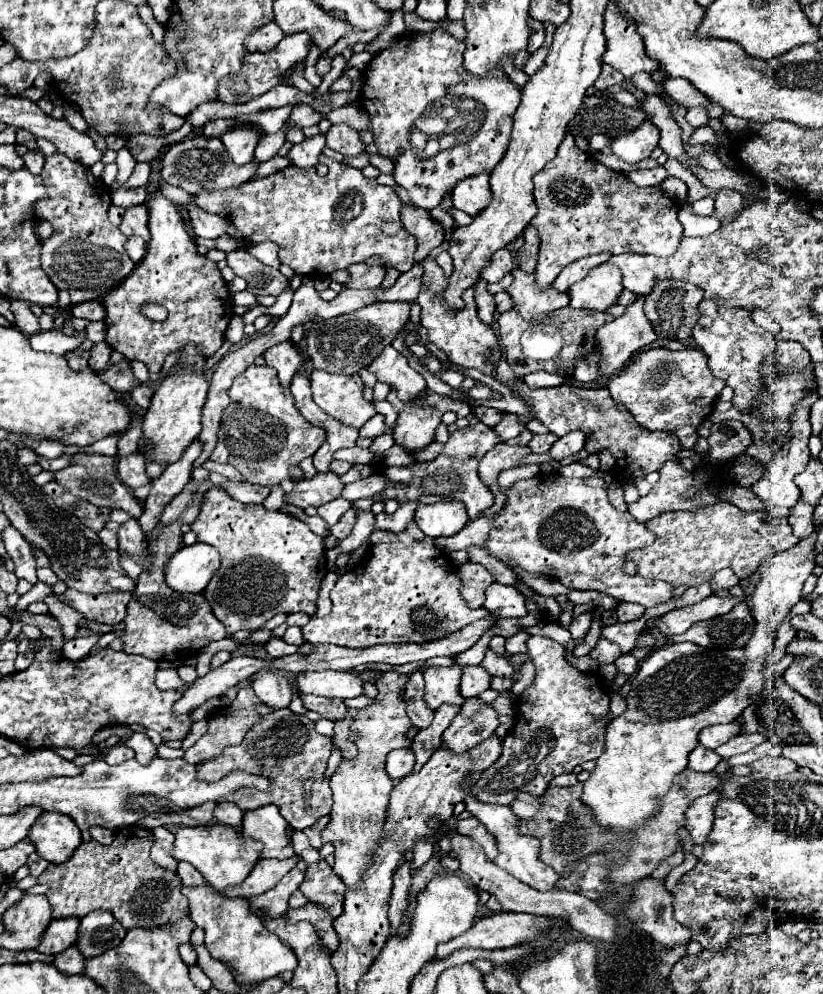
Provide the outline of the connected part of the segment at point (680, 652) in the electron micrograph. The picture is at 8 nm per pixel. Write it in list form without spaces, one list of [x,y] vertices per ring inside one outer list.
[[[670,643],[670,645],[660,647],[660,649],[656,649],[654,653],[650,653],[650,655],[640,663],[640,669],[636,671],[636,675],[630,679],[630,685],[632,685],[632,687],[630,687],[630,693],[628,693],[628,697],[626,697],[628,709],[626,709],[620,717],[614,717],[614,719],[608,723],[608,729],[606,729],[606,749],[604,749],[604,753],[598,757],[596,769],[592,771],[590,779],[584,783],[582,801],[594,811],[596,821],[598,821],[600,825],[610,827],[610,829],[616,829],[616,831],[624,831],[624,833],[626,833],[626,831],[638,829],[646,819],[650,819],[650,817],[658,811],[658,801],[656,801],[656,799],[662,797],[664,793],[668,793],[668,789],[672,787],[674,777],[686,769],[686,765],[688,765],[688,755],[690,755],[690,751],[698,745],[698,743],[696,743],[698,733],[700,733],[704,727],[708,727],[708,725],[732,723],[732,721],[736,721],[736,719],[742,715],[742,711],[752,703],[752,697],[756,697],[756,695],[760,695],[764,689],[768,689],[770,683],[776,681],[776,679],[780,679],[780,677],[784,675],[784,671],[792,665],[792,661],[794,661],[794,659],[800,659],[800,657],[786,651],[786,655],[782,657],[780,663],[768,665],[768,659],[770,659],[770,653],[768,653],[768,657],[762,657],[760,661],[748,661],[748,659],[746,659],[746,653],[744,653],[744,647],[740,647],[740,649],[704,649],[704,647],[698,647],[698,645],[694,645],[694,643]]]

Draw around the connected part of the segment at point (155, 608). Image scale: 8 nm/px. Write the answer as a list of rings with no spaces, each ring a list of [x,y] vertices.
[[[206,479],[198,485],[196,495],[192,505],[188,505],[188,509],[184,513],[180,513],[176,523],[166,525],[160,531],[160,537],[156,541],[150,543],[150,551],[152,551],[152,567],[148,573],[142,573],[138,577],[138,585],[132,593],[132,599],[128,603],[128,615],[124,619],[126,629],[124,629],[124,651],[126,653],[136,653],[142,655],[146,659],[154,659],[154,661],[178,661],[182,657],[188,655],[196,655],[202,647],[206,647],[212,641],[224,639],[228,637],[224,625],[220,625],[220,621],[214,617],[208,601],[204,599],[204,595],[182,595],[172,591],[166,581],[164,581],[164,567],[168,563],[168,557],[172,557],[172,553],[176,553],[176,549],[182,543],[182,533],[180,527],[184,523],[184,519],[188,519],[188,525],[191,525],[200,513],[200,505],[202,505],[202,495],[212,487],[212,481]]]

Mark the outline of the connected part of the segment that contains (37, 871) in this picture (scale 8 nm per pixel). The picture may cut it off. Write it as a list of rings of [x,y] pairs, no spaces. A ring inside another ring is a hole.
[[[32,853],[27,860],[29,866],[30,874],[32,876],[40,876],[48,867],[48,861],[40,858],[37,853]]]

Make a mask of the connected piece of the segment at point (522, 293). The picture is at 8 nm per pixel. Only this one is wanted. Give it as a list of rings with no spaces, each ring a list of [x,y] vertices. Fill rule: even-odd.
[[[520,269],[511,271],[514,283],[508,287],[508,293],[514,295],[514,305],[520,315],[530,321],[540,313],[550,313],[568,305],[568,293],[556,293],[556,289],[540,289],[536,285],[534,273],[526,273]]]

